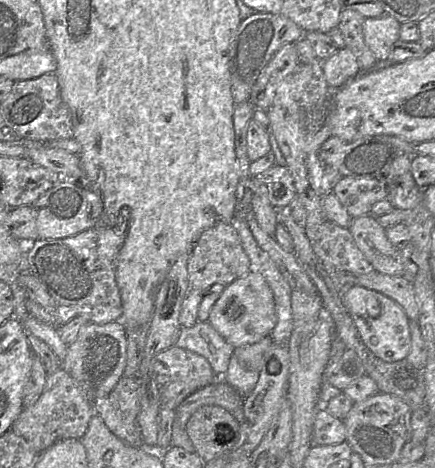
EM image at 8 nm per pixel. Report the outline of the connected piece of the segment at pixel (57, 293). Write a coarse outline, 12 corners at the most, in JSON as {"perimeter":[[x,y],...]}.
{"perimeter":[[123,219],[29,242],[31,273],[90,322],[122,315]]}

